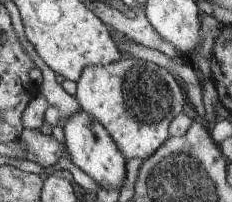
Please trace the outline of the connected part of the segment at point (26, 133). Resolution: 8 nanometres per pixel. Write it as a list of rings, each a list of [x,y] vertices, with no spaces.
[[[24,129],[19,138],[19,144],[25,148],[27,160],[39,164],[43,168],[55,166],[61,157],[67,156],[63,143],[59,142],[52,133],[41,132],[39,129]]]

